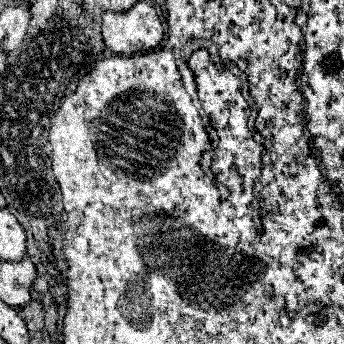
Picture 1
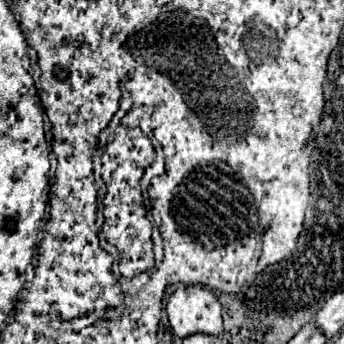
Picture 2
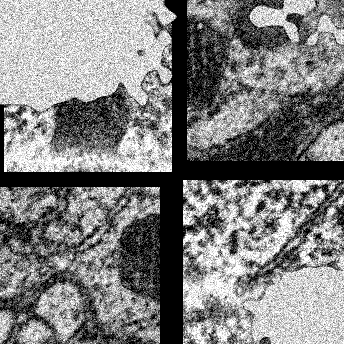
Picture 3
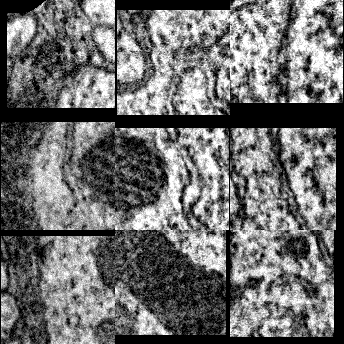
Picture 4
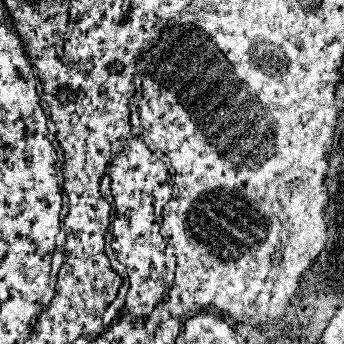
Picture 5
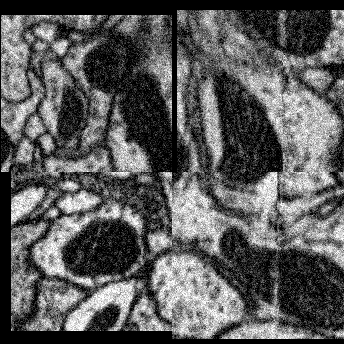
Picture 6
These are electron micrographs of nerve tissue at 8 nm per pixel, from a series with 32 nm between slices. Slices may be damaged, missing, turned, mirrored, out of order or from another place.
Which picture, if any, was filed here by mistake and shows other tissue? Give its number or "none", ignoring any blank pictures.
6

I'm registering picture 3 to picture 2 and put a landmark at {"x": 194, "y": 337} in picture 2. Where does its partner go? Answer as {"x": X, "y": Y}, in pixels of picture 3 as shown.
{"x": 44, "y": 321}

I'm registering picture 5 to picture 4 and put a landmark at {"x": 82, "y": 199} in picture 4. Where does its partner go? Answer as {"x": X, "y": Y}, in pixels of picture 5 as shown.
{"x": 272, "y": 201}

